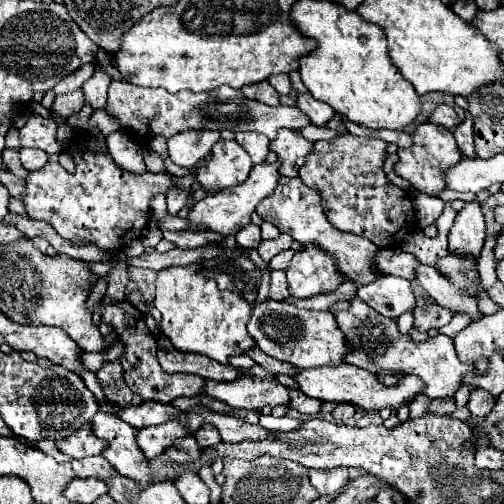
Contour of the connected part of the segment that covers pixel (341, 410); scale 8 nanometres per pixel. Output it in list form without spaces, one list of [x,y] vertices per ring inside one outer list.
[[[338,403],[338,407],[332,411],[332,417],[334,417],[336,421],[346,421],[346,419],[350,419],[354,413],[356,413],[356,407],[354,407],[354,405],[350,405],[350,403]]]

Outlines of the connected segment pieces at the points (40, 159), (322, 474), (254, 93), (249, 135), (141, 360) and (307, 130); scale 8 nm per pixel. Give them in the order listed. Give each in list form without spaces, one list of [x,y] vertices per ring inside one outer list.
[[[20,149],[20,161],[26,171],[36,171],[46,165],[48,155],[40,149]]]
[[[338,467],[338,469],[330,469],[330,471],[310,469],[308,477],[320,495],[328,495],[328,493],[338,491],[348,481],[348,469],[346,467]]]
[[[260,81],[260,83],[254,83],[254,85],[246,85],[246,87],[240,89],[240,93],[246,99],[254,99],[254,101],[262,101],[266,105],[278,107],[278,93],[274,91],[274,87],[268,81]]]
[[[246,131],[246,133],[236,133],[236,141],[248,151],[254,165],[264,163],[268,155],[268,139],[262,133],[256,131]]]
[[[130,301],[120,303],[108,303],[102,305],[102,323],[110,325],[118,339],[124,343],[124,355],[120,357],[120,365],[124,369],[124,381],[126,385],[142,395],[146,401],[158,401],[158,403],[170,403],[176,397],[194,397],[202,391],[204,379],[190,373],[166,373],[162,371],[158,359],[156,359],[156,337],[146,327],[144,313],[138,311]]]
[[[306,125],[302,129],[298,129],[298,133],[302,133],[308,141],[318,141],[318,139],[330,139],[330,137],[336,137],[334,131],[330,131],[328,127],[316,127],[316,125]]]

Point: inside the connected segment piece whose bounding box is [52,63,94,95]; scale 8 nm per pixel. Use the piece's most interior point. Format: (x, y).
(72, 82)

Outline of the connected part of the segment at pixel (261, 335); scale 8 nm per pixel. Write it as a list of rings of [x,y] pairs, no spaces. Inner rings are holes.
[[[266,299],[262,303],[254,303],[252,317],[248,321],[248,333],[266,355],[302,369],[340,365],[342,355],[348,351],[344,335],[330,311],[306,311],[286,301]]]

